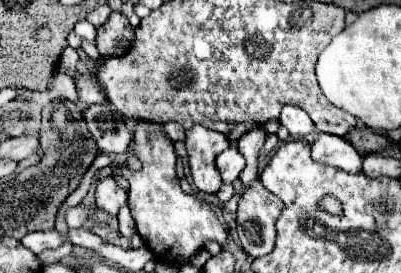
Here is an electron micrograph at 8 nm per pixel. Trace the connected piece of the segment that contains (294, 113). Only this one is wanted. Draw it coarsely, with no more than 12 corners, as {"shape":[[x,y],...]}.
{"shape":[[285,106],[279,122],[293,138],[315,130],[309,114],[299,106]]}

